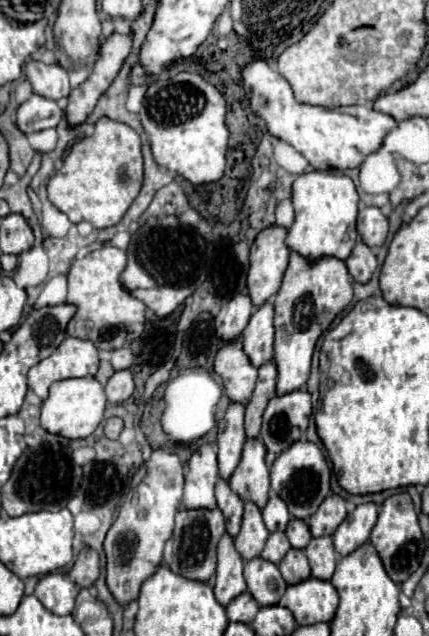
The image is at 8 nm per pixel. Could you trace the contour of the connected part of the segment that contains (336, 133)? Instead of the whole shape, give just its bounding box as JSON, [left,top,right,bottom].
[242,60,396,170]

